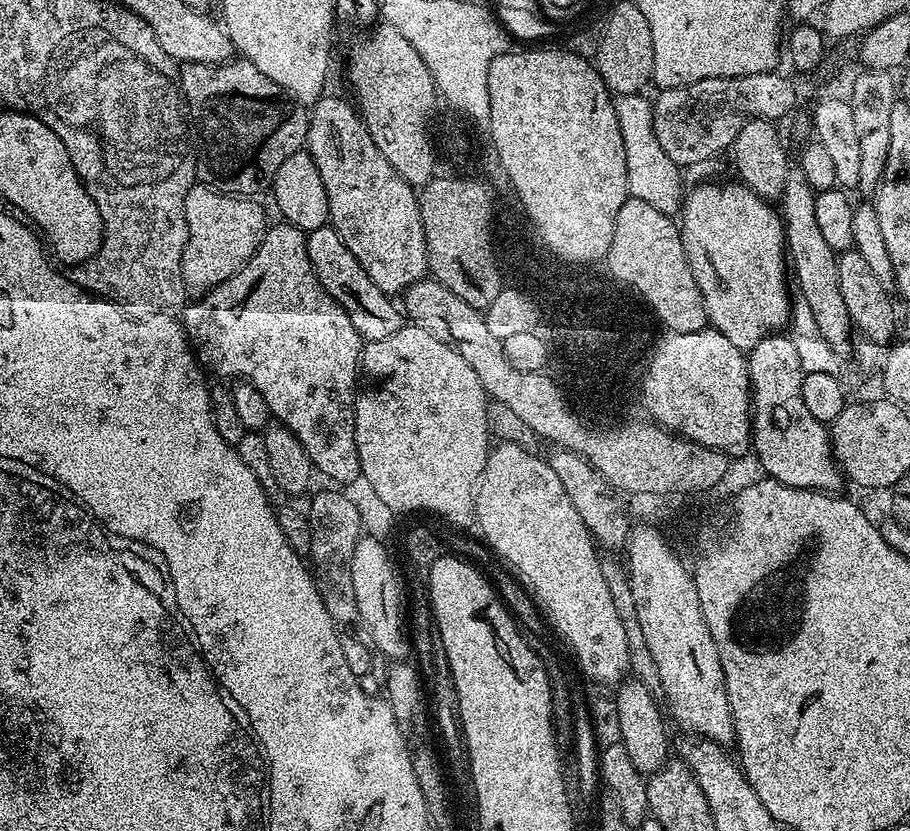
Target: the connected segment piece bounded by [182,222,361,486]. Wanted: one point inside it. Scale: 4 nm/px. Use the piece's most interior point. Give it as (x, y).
(271, 324)

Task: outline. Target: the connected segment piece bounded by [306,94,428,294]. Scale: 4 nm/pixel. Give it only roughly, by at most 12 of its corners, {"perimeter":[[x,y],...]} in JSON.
{"perimeter":[[325,94],[306,151],[378,290],[428,272],[420,201],[359,111]]}

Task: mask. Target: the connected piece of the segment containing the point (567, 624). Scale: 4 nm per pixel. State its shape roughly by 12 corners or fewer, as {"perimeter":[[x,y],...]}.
{"perimeter":[[535,451],[476,484],[483,543],[597,685],[629,671],[597,545]]}

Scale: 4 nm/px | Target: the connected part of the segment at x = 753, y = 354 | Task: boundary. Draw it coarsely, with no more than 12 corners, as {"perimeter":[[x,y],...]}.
{"perimeter":[[791,335],[747,353],[767,475],[836,490],[829,429],[802,402]]}

